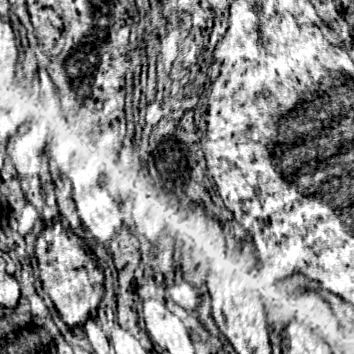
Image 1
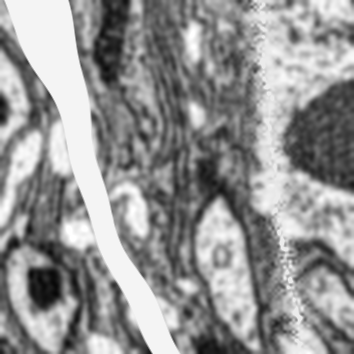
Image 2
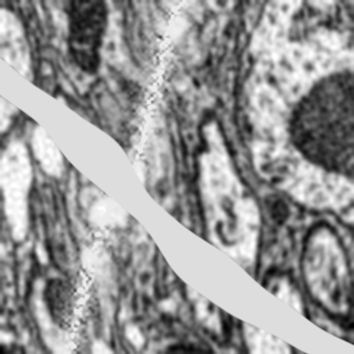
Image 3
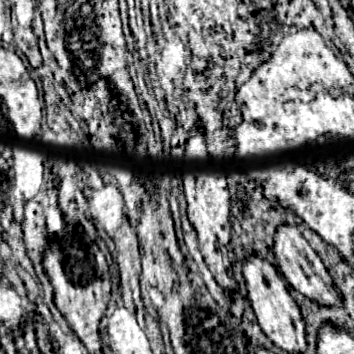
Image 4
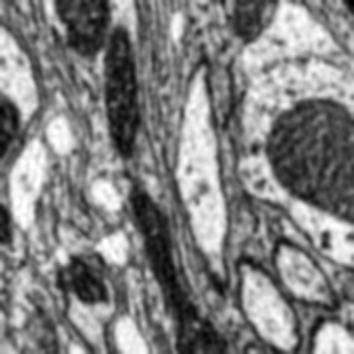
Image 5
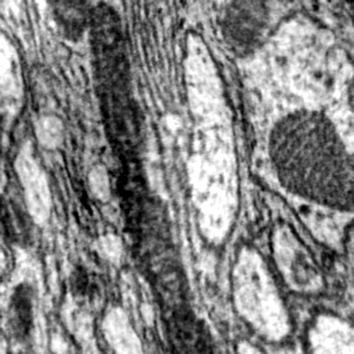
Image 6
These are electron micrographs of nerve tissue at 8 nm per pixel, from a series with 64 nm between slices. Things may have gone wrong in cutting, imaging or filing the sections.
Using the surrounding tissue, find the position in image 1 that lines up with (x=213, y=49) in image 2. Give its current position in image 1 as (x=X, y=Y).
(x=188, y=41)

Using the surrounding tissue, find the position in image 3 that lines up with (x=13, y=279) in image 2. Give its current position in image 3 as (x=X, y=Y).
(x=31, y=285)

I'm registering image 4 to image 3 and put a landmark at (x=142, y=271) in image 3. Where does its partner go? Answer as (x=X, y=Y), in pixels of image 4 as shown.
(x=156, y=222)

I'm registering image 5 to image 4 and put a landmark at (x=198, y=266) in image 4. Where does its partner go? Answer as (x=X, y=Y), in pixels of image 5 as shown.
(x=199, y=290)

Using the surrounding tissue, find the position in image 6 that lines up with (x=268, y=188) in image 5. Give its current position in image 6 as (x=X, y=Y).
(x=271, y=185)

